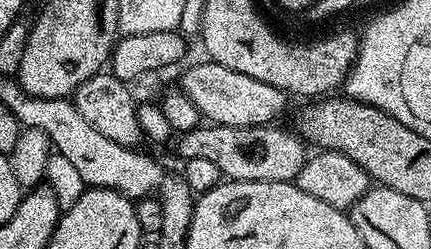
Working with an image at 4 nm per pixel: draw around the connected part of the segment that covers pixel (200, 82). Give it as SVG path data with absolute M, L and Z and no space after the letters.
M210 58L204 64L195 64L183 76L181 91L187 95L189 102L197 106L200 117L211 124L220 124L230 128L258 128L271 126L287 108L288 93L269 86L269 82L257 82L249 74L237 74L229 66L221 66Z

